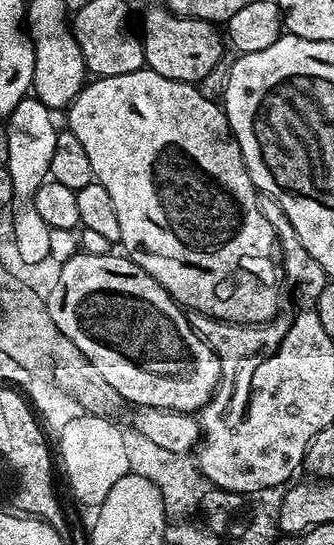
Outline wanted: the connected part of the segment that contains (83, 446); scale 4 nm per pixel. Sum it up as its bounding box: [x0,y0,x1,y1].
[57,414,130,508]

